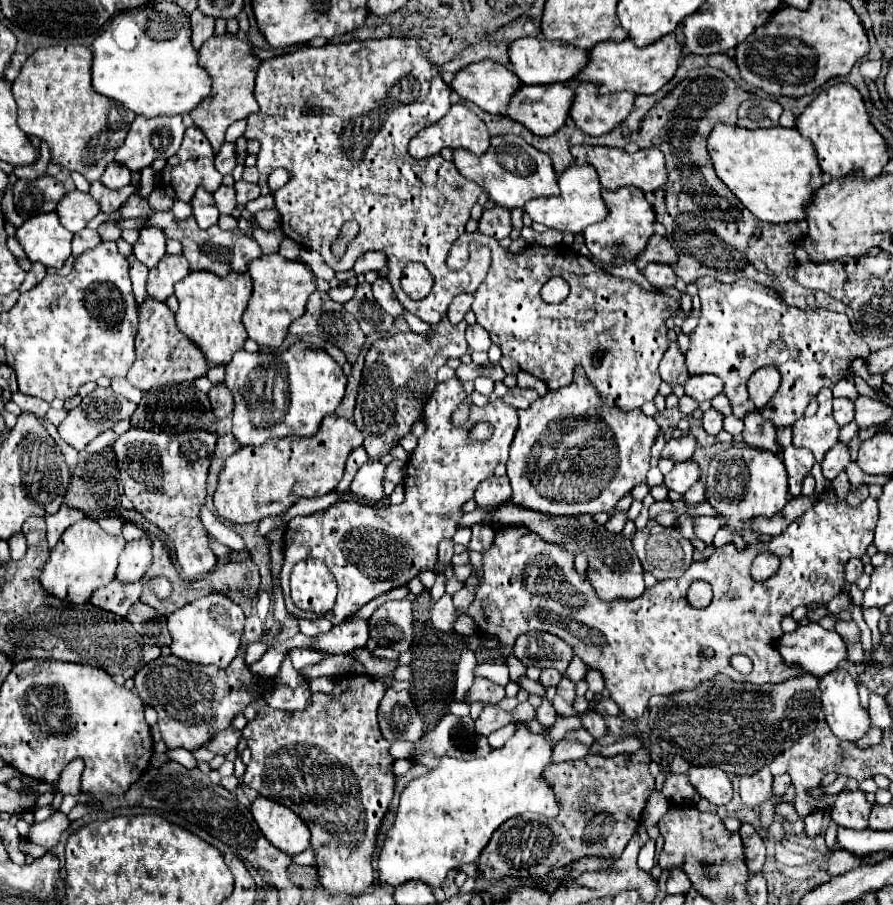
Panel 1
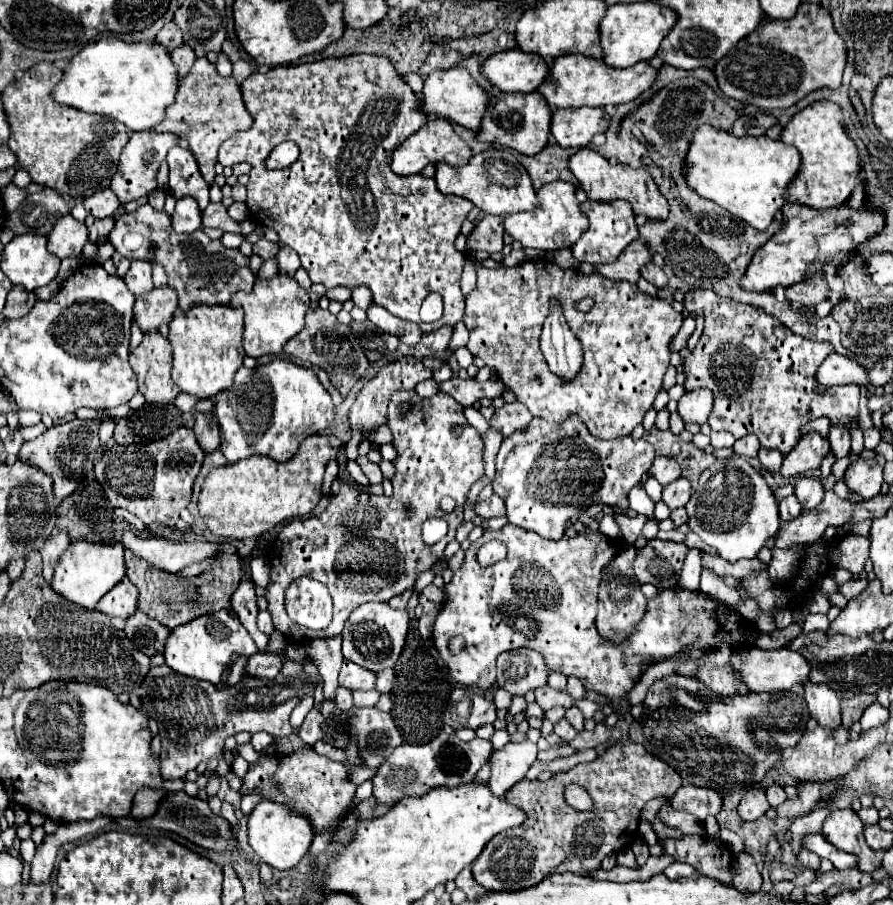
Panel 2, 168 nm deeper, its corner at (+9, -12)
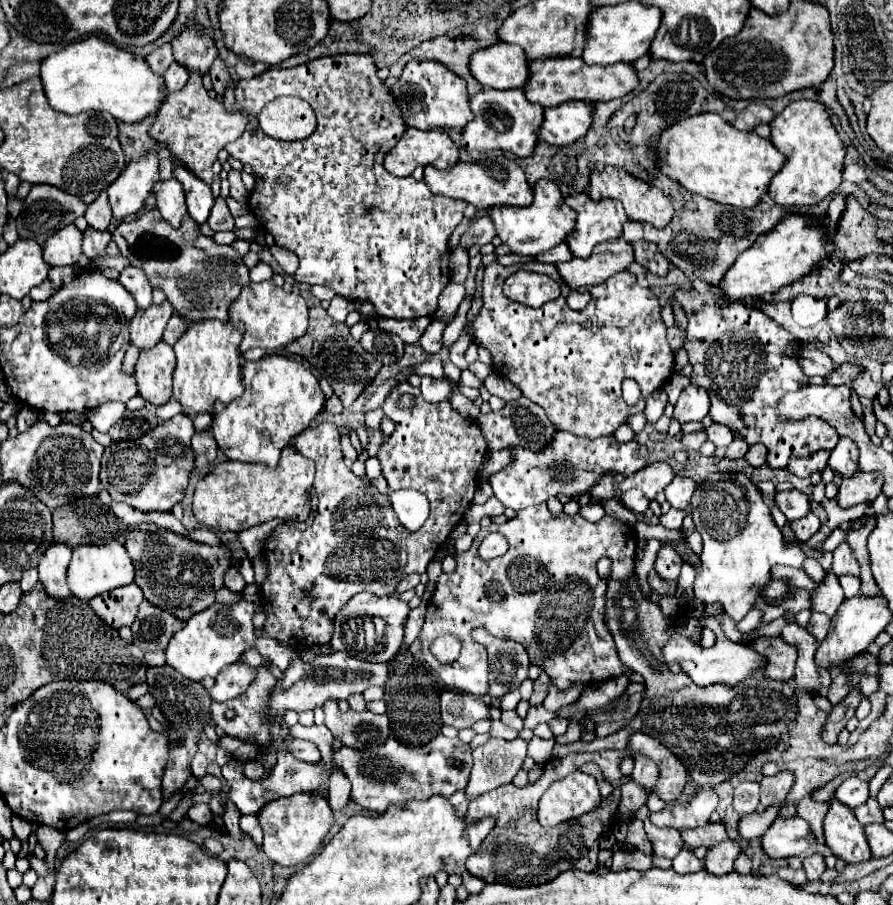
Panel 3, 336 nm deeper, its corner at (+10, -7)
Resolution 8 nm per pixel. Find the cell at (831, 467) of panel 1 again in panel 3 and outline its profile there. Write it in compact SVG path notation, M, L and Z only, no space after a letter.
M797 488L777 494L775 504L781 508L781 512L787 516L787 520L797 520L811 512L811 498Z

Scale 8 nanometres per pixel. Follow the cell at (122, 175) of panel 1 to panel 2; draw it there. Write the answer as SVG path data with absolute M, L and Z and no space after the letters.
M104 189L102 193L94 193L94 197L88 197L84 201L84 207L92 217L106 219L112 217L120 205L118 205L118 197L114 197L110 189Z

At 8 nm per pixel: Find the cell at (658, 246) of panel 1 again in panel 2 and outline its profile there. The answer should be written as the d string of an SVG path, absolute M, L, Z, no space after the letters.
M632 241L622 255L610 263L610 265L594 265L594 273L604 275L612 281L630 281L636 283L640 277L640 267L646 265L650 261L650 253L648 247L644 245L644 241Z

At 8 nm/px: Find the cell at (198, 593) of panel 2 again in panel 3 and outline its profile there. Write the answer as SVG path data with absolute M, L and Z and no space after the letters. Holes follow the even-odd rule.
M139 524L127 532L125 548L135 566L135 584L141 586L145 600L173 612L179 620L187 622L193 614L207 610L215 602L215 594L225 584L225 574L231 566L231 542L221 542L209 546L195 542L187 536L161 530L155 524ZM155 554L165 554L161 562L155 564Z

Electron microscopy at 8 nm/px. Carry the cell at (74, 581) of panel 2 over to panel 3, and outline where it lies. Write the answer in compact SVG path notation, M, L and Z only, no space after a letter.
M111 542L111 544L103 544L103 546L81 544L81 546L73 548L71 564L67 568L69 590L73 592L73 596L77 596L81 600L91 600L93 596L99 596L113 588L131 584L133 576L135 576L135 568L131 564L131 558L125 550L125 546L119 542Z

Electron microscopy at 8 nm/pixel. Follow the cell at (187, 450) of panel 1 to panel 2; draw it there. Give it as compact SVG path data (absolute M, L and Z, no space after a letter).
M190 427L176 429L164 439L134 445L114 445L106 451L106 469L98 471L108 501L114 507L124 507L144 523L166 523L170 527L180 519L180 509L190 503L192 483L200 473L204 453Z

